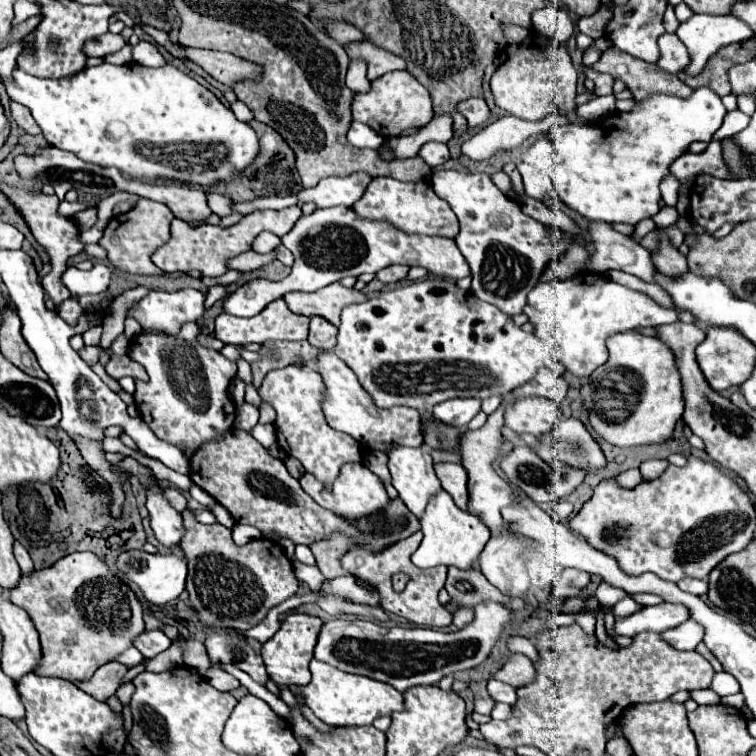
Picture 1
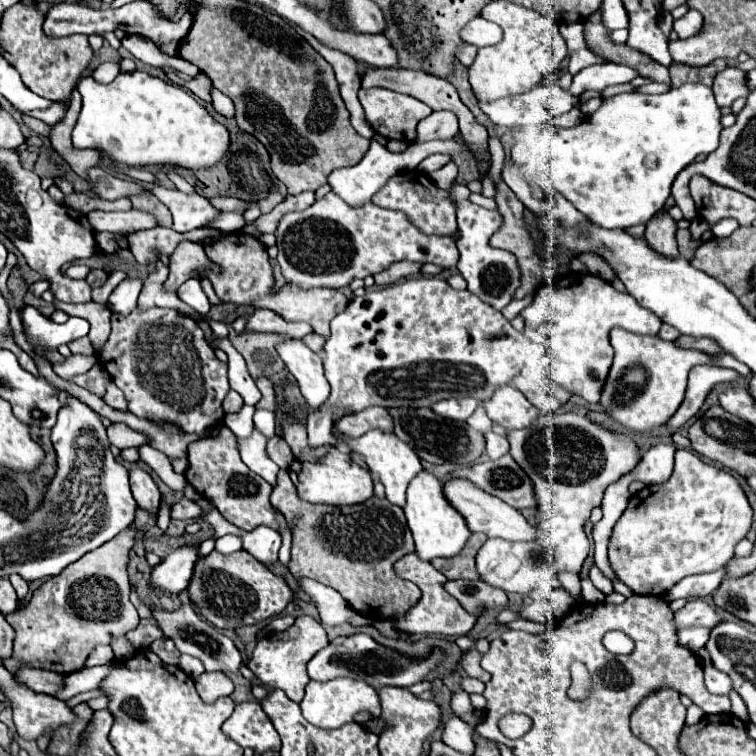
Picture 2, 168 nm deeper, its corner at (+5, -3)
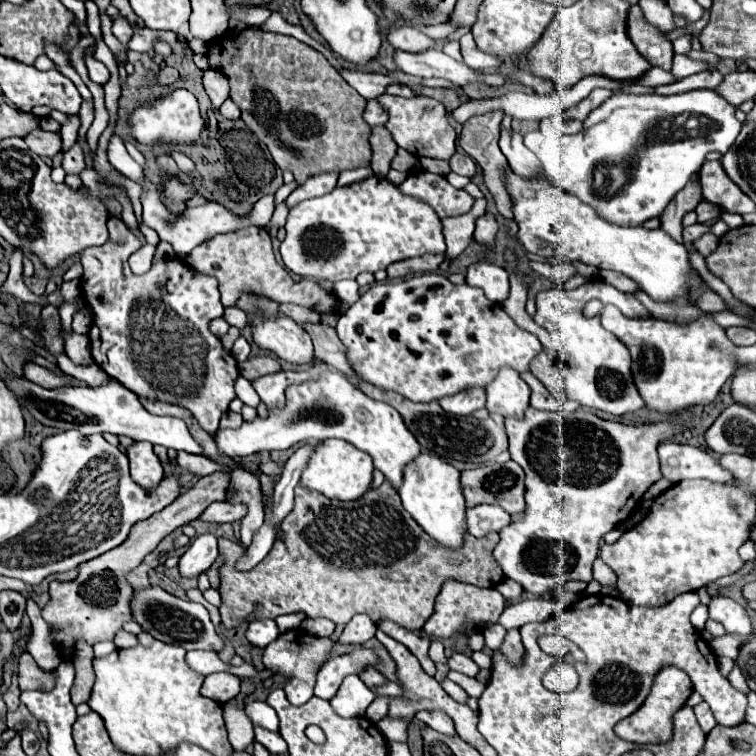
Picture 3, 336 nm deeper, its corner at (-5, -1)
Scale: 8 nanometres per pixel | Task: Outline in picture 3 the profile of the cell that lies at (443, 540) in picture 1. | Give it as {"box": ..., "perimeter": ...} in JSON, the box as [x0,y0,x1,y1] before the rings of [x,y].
{"box":[399,451,467,549],"perimeter":[[[421,451],[415,461],[403,469],[403,485],[399,489],[401,501],[405,511],[423,527],[425,533],[429,533],[435,541],[449,549],[457,549],[463,545],[463,535],[467,533],[465,527],[465,497],[461,491],[461,471],[457,471],[453,465],[442,457]]]}

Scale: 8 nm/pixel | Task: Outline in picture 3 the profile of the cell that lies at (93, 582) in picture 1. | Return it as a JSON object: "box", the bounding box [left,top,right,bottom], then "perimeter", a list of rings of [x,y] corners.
{"box":[43,473,229,657],"perimeter":[[[213,473],[207,477],[201,477],[187,493],[177,497],[171,505],[167,505],[163,511],[151,515],[149,519],[137,523],[131,529],[131,535],[123,545],[117,549],[111,549],[93,561],[87,561],[79,567],[79,577],[69,583],[59,583],[53,581],[49,587],[51,601],[43,609],[43,619],[49,625],[59,627],[57,631],[57,647],[61,649],[61,657],[73,655],[73,647],[79,639],[85,639],[89,645],[105,639],[113,639],[115,633],[121,629],[125,621],[131,621],[131,609],[129,601],[133,595],[131,585],[127,583],[125,575],[135,569],[147,553],[151,553],[157,543],[173,533],[175,529],[199,519],[207,505],[215,501],[227,501],[227,489],[229,489],[229,475],[225,473]]]}

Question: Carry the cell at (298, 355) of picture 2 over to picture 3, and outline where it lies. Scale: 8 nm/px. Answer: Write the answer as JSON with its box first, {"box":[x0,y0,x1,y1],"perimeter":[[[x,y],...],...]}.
{"box":[249,311,313,363],"perimeter":[[[255,311],[249,319],[251,335],[257,347],[275,353],[279,359],[289,363],[311,363],[313,361],[313,343],[311,337],[287,315],[265,317]]]}

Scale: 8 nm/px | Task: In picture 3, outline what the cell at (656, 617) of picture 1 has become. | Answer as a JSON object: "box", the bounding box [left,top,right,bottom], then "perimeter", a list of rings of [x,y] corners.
{"box":[709,595,753,635],"perimeter":[[[721,595],[713,597],[709,605],[709,617],[723,623],[727,633],[737,633],[737,635],[753,633],[753,625],[745,607],[729,597],[721,597]]]}

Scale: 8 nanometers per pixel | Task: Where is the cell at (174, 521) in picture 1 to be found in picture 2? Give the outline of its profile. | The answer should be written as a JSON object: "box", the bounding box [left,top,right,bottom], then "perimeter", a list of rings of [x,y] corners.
{"box":[129,467,161,515],"perimeter":[[[131,467],[129,469],[129,479],[131,479],[131,487],[133,487],[133,497],[137,501],[137,505],[147,511],[149,515],[157,515],[159,511],[159,501],[161,501],[161,493],[157,489],[157,485],[153,483],[151,475],[143,469]]]}

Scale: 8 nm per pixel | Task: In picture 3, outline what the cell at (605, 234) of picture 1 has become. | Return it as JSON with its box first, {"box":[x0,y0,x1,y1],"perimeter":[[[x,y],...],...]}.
{"box":[499,129,541,177],"perimeter":[[[501,129],[499,147],[515,173],[519,173],[523,177],[533,177],[535,173],[539,173],[541,161],[535,157],[533,151],[529,151],[525,147],[521,133],[517,133],[513,129]]]}

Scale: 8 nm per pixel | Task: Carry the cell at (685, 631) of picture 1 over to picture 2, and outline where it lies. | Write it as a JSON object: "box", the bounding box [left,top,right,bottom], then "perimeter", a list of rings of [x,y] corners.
{"box":[677,627,709,651],"perimeter":[[[689,627],[689,629],[681,629],[677,637],[679,637],[681,647],[685,647],[689,651],[697,651],[707,643],[709,629],[707,627]]]}

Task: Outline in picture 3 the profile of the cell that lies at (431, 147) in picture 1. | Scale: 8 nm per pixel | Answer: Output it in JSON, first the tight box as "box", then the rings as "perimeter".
{"box":[449,153,477,177],"perimeter":[[[455,153],[455,157],[449,159],[449,165],[459,175],[465,175],[465,177],[475,177],[477,175],[477,163],[469,155]]]}

